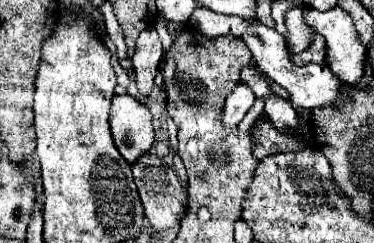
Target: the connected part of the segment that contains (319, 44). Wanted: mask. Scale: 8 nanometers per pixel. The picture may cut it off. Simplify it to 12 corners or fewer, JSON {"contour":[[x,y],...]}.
{"contour":[[317,35],[305,53],[291,57],[295,65],[323,63],[325,39]]}

